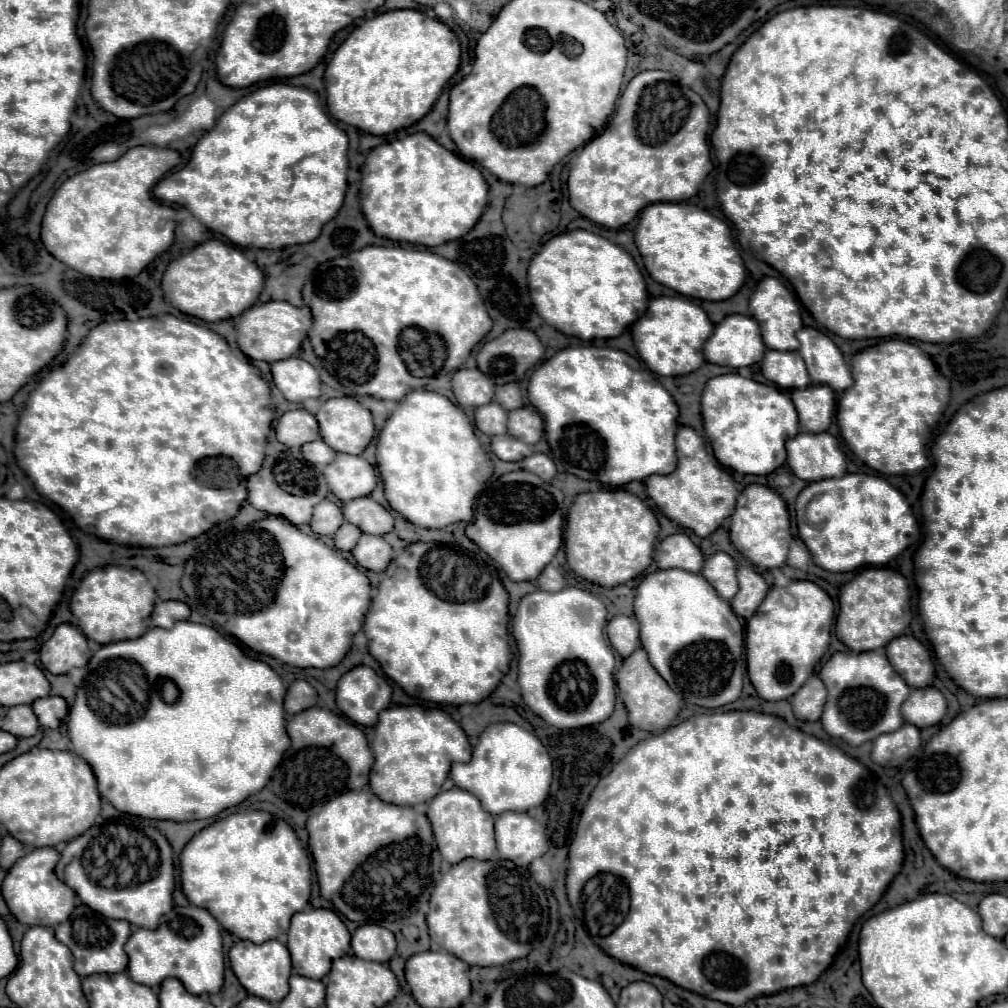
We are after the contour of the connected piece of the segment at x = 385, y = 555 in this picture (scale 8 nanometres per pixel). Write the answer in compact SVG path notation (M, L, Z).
M361 534L357 546L353 548L353 556L359 566L373 570L373 572L383 572L393 558L393 550L383 540L383 536Z

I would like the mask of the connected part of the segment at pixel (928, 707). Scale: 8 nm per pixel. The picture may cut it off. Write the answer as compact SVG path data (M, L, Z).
M921 688L921 690L911 690L909 698L901 706L901 714L905 722L917 726L917 728L927 728L933 724L939 724L947 712L947 702L943 694L937 688Z

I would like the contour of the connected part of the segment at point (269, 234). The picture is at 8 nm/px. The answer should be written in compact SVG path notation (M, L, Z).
M269 84L269 86L261 86L255 92L251 92L249 96L243 96L239 102L235 102L231 108L227 108L221 118L217 120L217 124L203 134L203 138L195 144L189 162L181 168L175 170L171 174L167 174L153 190L157 200L163 202L171 202L171 204L179 204L185 206L201 224L205 224L209 230L223 234L225 238L229 238L233 244L237 246L255 246L255 248L285 248L285 246L293 246L293 244L305 244L311 242L319 236L323 224L327 224L341 208L343 198L345 198L345 190L347 190L347 134L345 130L341 130L321 108L317 94L309 88L299 88L299 86L291 86L291 84Z

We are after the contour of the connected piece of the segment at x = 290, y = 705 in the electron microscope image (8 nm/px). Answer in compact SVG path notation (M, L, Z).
M295 680L289 690L287 690L287 696L285 696L285 710L287 714L297 714L305 708L311 708L311 706L317 706L317 692L315 688L305 682L305 680Z

